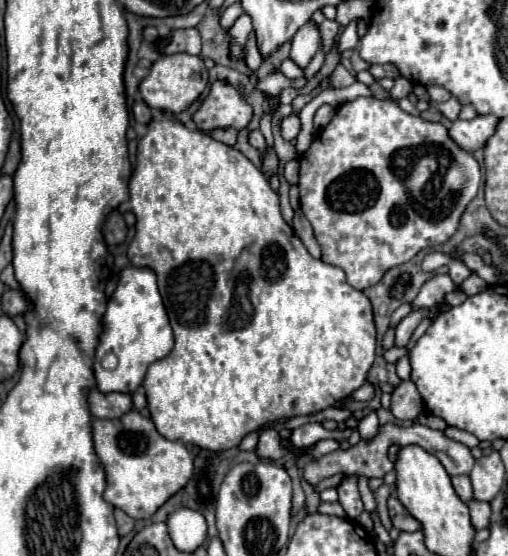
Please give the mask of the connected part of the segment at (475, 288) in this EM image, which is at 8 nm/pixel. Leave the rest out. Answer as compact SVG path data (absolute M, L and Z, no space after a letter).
M475 273L461 283L461 291L465 295L475 295L475 293L481 293L483 289L487 289L487 283L483 279L479 279Z

